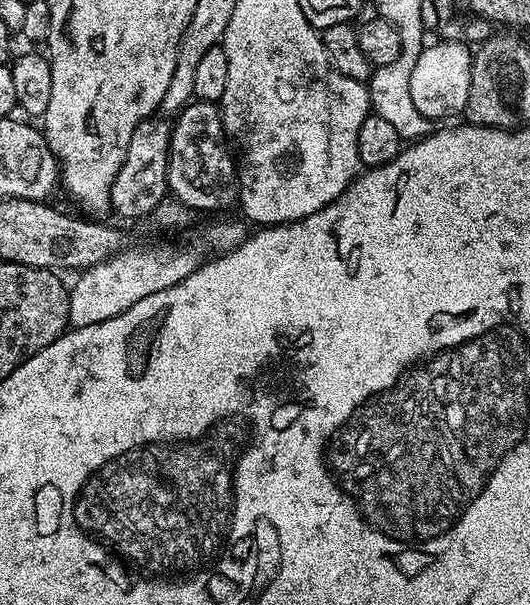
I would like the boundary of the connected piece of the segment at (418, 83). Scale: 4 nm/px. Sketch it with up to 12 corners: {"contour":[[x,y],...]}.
{"contour":[[425,45],[410,72],[424,118],[467,109],[473,51]]}

